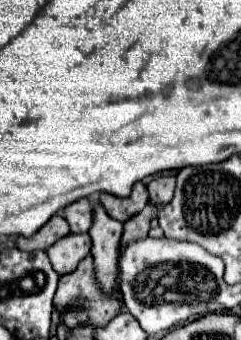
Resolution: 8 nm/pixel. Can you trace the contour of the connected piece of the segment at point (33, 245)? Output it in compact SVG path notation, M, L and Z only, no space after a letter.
M55 214L39 232L35 232L35 236L17 238L17 248L23 252L35 252L35 250L47 250L49 246L53 246L57 240L61 240L63 236L69 234L69 224L63 216Z

